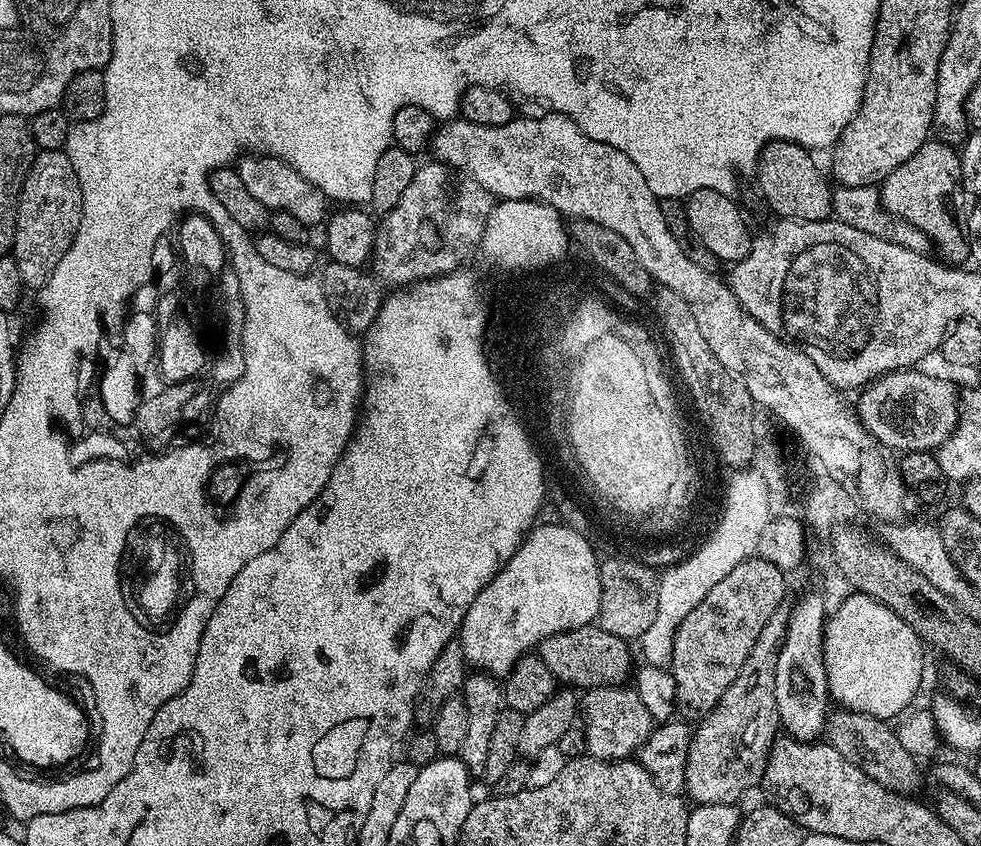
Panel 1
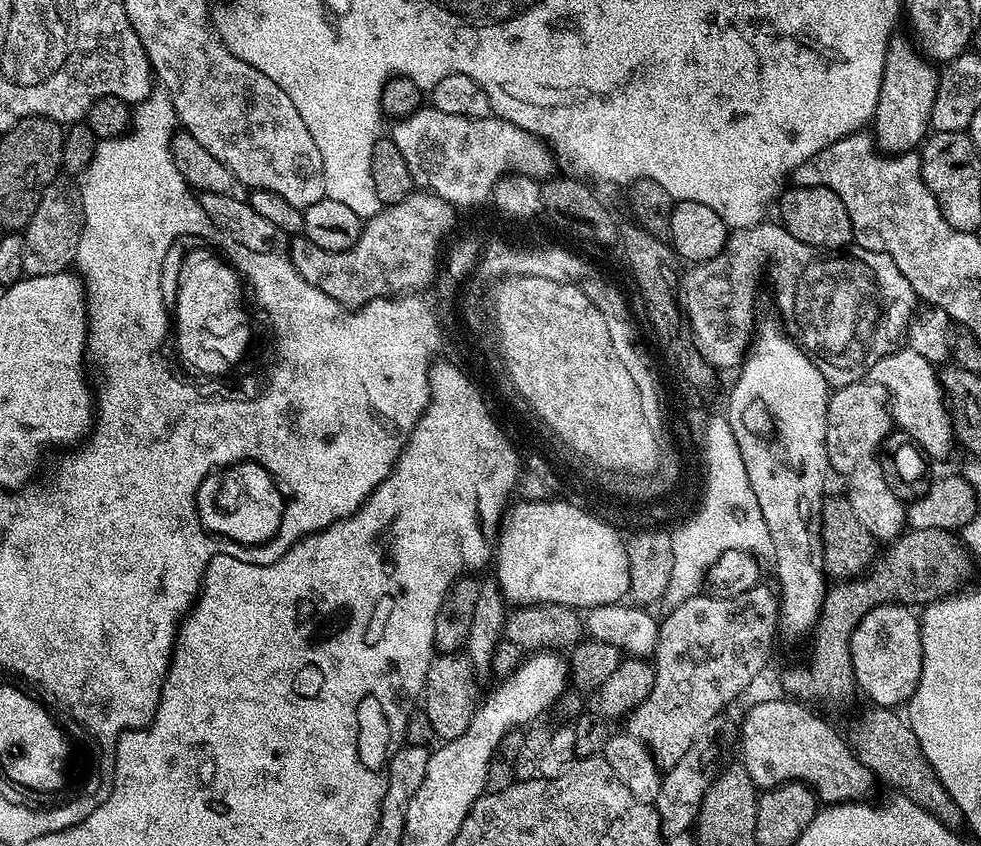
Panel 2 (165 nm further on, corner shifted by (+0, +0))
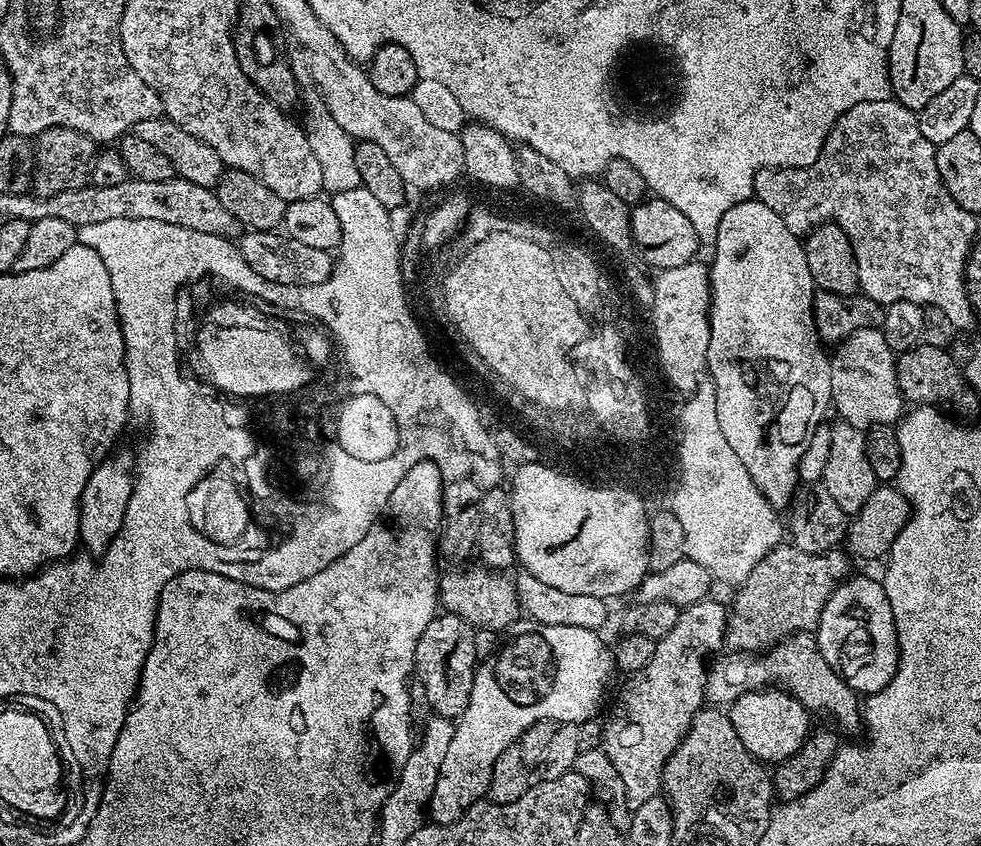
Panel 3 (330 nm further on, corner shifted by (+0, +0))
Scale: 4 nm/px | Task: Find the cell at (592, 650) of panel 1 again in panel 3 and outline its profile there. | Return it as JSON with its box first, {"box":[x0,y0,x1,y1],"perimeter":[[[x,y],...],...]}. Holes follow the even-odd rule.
{"box":[438,566,522,634],"perimeter":[[[475,566],[476,568],[465,567],[462,570],[452,570],[456,572],[448,572],[439,577],[438,580],[438,600],[442,605],[445,613],[460,616],[466,623],[472,625],[473,628],[485,628],[486,630],[494,630],[498,634],[503,633],[503,628],[508,628],[515,622],[519,616],[522,616],[520,600],[516,597],[516,586],[511,579],[507,580],[507,575],[491,571],[483,566]]]}

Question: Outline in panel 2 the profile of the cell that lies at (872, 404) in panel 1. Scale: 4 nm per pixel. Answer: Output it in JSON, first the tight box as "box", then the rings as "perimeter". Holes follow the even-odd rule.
{"box":[826,380,894,476],"perimeter":[[[871,380],[841,385],[829,395],[826,416],[827,458],[834,472],[849,476],[876,458],[878,448],[883,447],[894,426],[889,402],[888,390]]]}

